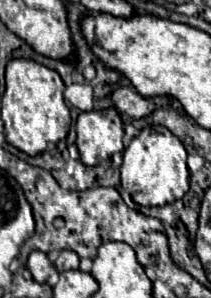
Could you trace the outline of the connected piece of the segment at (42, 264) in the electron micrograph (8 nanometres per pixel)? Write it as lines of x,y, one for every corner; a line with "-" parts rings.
31,252
29,260
27,260
27,268
31,270
31,274
37,282
45,282
49,276
53,276
57,272
45,252

